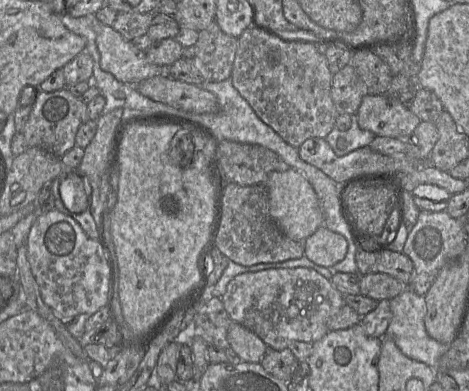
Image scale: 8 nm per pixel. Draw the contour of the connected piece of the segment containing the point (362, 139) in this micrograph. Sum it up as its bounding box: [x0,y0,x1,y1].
[325,114,376,156]

